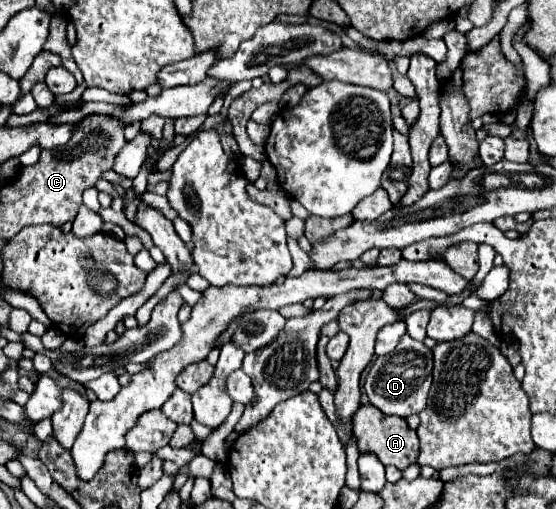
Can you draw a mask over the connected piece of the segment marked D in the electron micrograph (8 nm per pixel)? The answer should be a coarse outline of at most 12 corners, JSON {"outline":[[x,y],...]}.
{"outline":[[405,333],[365,377],[371,405],[407,417],[425,409],[431,349]]}

